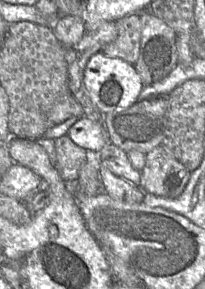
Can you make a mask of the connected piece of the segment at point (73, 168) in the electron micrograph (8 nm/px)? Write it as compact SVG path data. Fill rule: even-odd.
M64 135L54 140L56 159L54 166L67 183L76 183L81 167L87 159L87 151Z

